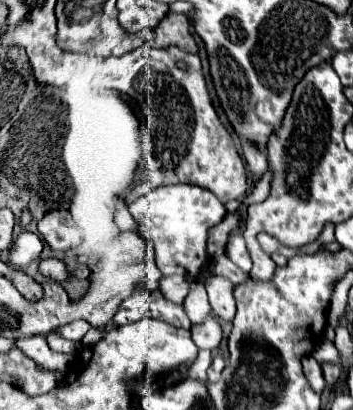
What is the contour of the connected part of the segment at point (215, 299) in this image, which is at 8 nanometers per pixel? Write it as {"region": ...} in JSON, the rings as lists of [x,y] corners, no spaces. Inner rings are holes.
{"region":[[[221,275],[211,277],[207,283],[207,295],[209,295],[211,309],[225,321],[231,321],[235,315],[233,291],[235,291],[235,285]]]}

